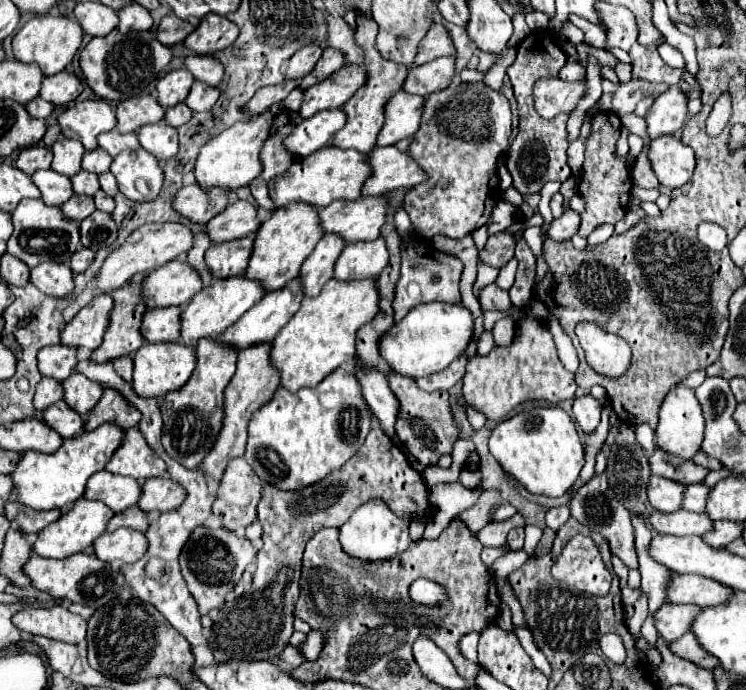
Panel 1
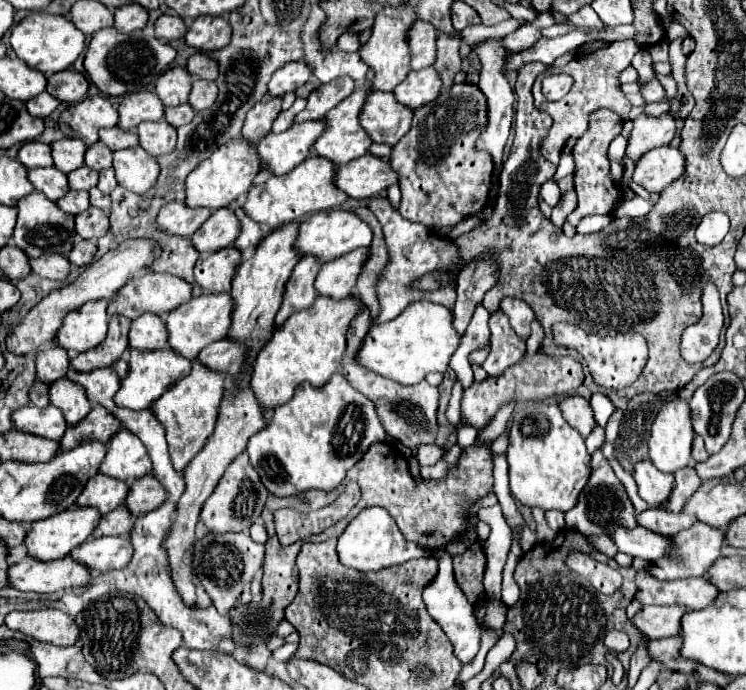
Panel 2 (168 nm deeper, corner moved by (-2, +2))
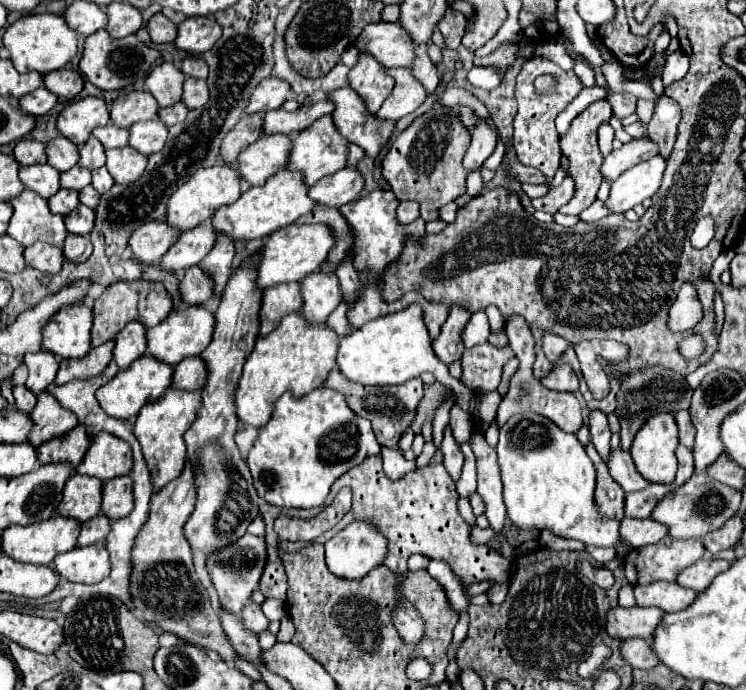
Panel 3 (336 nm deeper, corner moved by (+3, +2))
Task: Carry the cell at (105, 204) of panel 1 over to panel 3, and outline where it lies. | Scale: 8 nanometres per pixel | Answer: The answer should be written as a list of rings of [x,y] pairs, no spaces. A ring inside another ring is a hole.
[[[87,185],[87,187],[83,187],[83,189],[79,191],[79,201],[81,201],[83,205],[95,209],[95,207],[99,205],[99,193],[97,193],[91,185]]]

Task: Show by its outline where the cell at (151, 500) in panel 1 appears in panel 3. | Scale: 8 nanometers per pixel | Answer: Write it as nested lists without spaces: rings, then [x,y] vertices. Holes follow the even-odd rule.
[[[129,475],[111,479],[103,487],[103,509],[101,513],[109,519],[121,519],[133,511],[133,479]]]

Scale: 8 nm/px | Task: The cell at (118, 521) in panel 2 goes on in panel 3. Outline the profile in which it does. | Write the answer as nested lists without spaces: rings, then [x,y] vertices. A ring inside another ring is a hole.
[[[97,515],[83,523],[77,545],[83,547],[83,545],[93,545],[93,543],[103,543],[109,531],[111,531],[111,519],[107,519],[107,515]]]

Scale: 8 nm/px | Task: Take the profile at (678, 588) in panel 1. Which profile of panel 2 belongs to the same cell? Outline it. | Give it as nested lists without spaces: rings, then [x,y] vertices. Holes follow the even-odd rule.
[[[638,573],[636,577],[638,593],[636,599],[642,605],[684,605],[690,611],[704,609],[718,595],[704,577],[688,577],[678,581],[658,581],[648,573]]]

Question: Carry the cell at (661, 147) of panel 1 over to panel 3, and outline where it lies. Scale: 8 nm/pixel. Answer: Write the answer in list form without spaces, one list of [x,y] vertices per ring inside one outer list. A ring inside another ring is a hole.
[[[655,155],[627,169],[617,181],[613,181],[611,195],[605,205],[613,213],[625,213],[637,203],[643,203],[647,197],[653,197],[661,185],[665,165],[665,159],[661,155]]]

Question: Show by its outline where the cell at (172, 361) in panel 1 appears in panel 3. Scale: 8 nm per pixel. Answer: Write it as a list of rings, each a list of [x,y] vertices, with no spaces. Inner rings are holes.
[[[143,355],[141,359],[133,361],[127,369],[119,371],[107,385],[103,385],[97,391],[97,401],[107,415],[117,417],[117,419],[133,419],[133,417],[137,417],[139,409],[145,403],[159,399],[165,393],[165,389],[169,389],[171,379],[173,379],[173,367],[169,367],[167,363],[163,363],[151,355]]]

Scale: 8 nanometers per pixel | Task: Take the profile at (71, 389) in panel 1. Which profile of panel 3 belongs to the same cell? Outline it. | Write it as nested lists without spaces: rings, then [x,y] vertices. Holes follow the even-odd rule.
[[[49,391],[39,393],[37,407],[33,409],[31,419],[33,419],[35,427],[29,435],[29,443],[33,443],[35,447],[47,439],[65,435],[79,423],[77,415],[73,415],[73,411],[61,407],[61,403],[57,403],[57,399]]]

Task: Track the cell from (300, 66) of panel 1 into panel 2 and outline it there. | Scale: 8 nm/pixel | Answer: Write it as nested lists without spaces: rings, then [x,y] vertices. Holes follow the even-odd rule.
[[[302,61],[286,63],[284,67],[280,67],[272,75],[272,79],[268,83],[268,95],[270,97],[282,97],[282,95],[302,87],[310,77],[312,77],[312,69],[308,65],[304,65]]]

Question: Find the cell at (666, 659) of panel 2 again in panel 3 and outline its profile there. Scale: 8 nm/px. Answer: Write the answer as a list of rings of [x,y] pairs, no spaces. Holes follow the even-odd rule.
[[[625,639],[621,645],[621,651],[623,651],[623,659],[637,669],[653,669],[661,663],[651,643],[645,639]]]

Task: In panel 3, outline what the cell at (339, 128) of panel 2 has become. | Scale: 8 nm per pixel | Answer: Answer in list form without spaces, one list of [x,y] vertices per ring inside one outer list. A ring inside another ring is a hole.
[[[323,115],[305,131],[301,131],[299,135],[293,135],[291,141],[293,141],[293,147],[291,147],[291,155],[289,155],[289,169],[301,171],[305,175],[307,185],[315,185],[319,179],[333,175],[335,171],[341,171],[347,165],[349,141],[337,131],[337,127],[333,123],[333,115]]]

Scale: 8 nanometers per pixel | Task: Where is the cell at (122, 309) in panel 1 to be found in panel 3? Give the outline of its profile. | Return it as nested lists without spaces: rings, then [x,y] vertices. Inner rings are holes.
[[[111,339],[99,347],[93,347],[89,351],[89,355],[81,357],[81,359],[61,359],[55,381],[63,385],[73,379],[89,379],[89,377],[101,375],[101,371],[113,359],[113,345],[115,345],[115,341]]]

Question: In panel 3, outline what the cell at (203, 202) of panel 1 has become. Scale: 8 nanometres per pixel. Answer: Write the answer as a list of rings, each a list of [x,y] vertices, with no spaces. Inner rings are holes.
[[[151,219],[131,235],[129,249],[143,263],[157,263],[179,239],[179,235],[181,231],[177,227],[171,227],[167,219]]]

